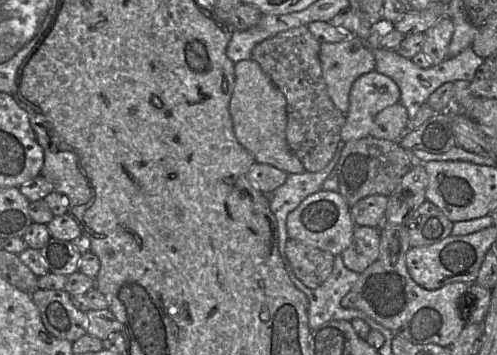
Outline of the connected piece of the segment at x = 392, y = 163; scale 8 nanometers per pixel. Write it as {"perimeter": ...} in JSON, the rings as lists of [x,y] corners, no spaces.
{"perimeter":[[[372,135],[347,141],[334,168],[338,177],[338,192],[350,208],[370,195],[389,196],[413,165],[413,153],[403,148],[400,141],[379,139]]]}

